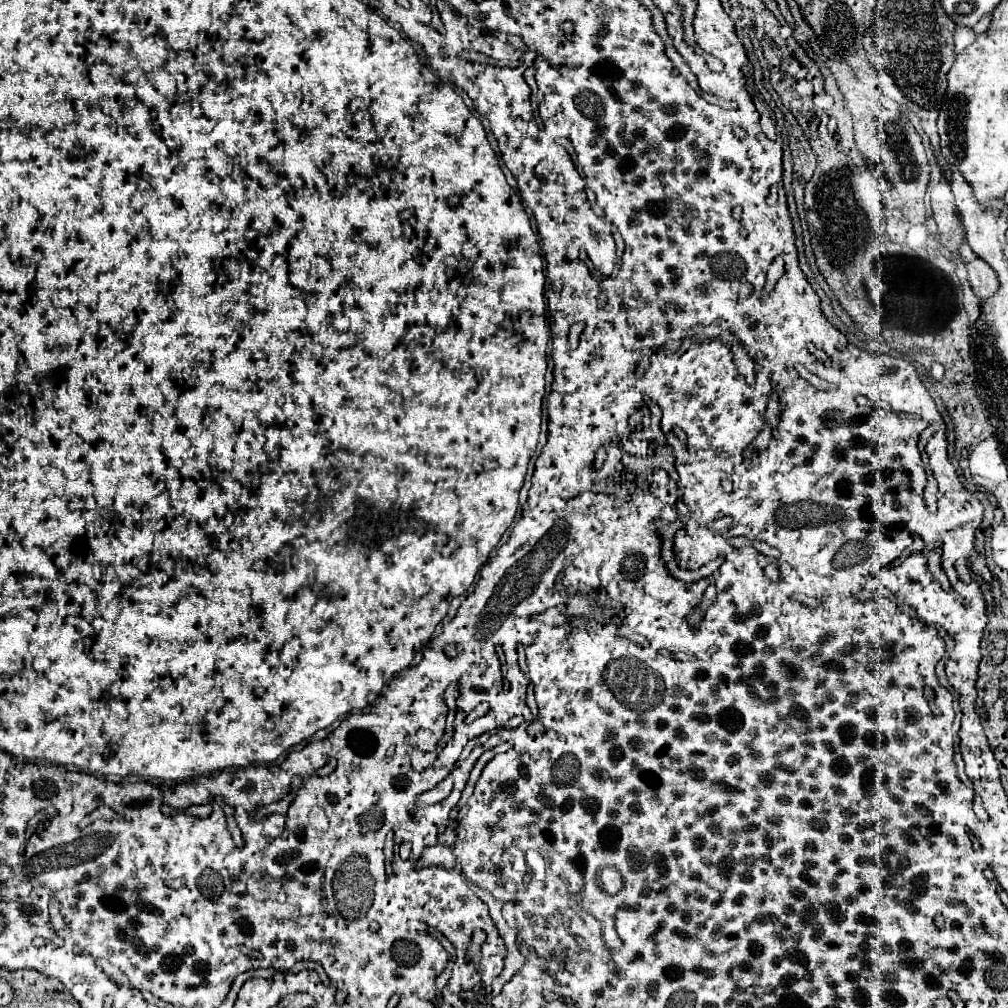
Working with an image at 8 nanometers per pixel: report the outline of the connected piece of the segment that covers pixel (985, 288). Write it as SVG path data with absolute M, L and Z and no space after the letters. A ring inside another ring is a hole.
M981 259L967 263L967 279L971 283L975 297L979 297L981 301L991 299L991 295L995 295L995 291L997 291L997 275Z

